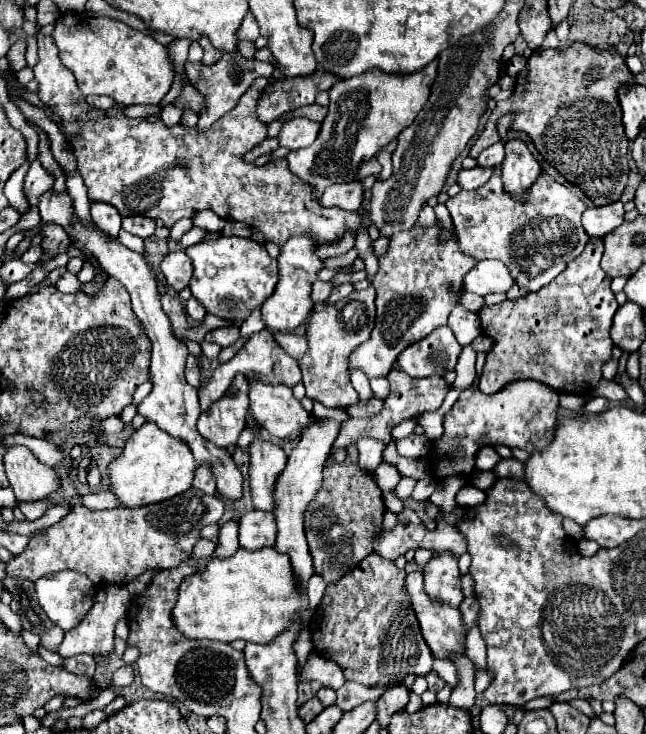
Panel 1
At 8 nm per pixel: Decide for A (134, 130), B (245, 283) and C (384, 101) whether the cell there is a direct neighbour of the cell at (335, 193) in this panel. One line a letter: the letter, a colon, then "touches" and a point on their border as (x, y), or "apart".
A: touches (327, 206)
B: apart
C: touches (328, 186)

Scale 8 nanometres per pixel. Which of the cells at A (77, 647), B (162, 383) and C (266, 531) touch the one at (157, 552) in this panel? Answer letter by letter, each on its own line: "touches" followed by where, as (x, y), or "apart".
A: touches (113, 583)
B: touches (221, 496)
C: apart

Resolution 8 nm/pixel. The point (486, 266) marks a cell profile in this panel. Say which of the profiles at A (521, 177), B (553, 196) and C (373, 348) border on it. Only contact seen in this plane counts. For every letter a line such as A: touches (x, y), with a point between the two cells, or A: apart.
A: apart
B: touches (503, 264)
C: touches (466, 273)

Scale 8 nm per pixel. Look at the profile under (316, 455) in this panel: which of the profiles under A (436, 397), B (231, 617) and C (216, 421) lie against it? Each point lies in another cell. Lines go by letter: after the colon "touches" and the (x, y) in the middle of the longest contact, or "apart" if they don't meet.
A: touches (336, 436)
B: touches (291, 568)
C: apart

